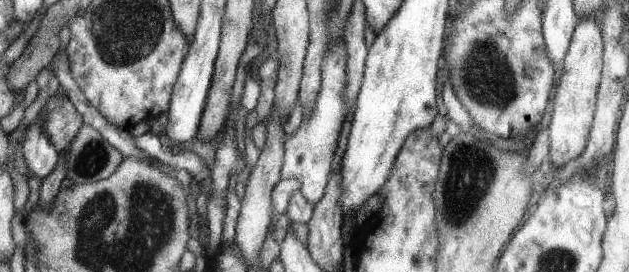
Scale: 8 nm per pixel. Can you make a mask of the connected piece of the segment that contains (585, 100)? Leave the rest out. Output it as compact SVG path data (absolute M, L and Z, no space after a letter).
M582 16L573 31L567 56L560 64L563 74L559 78L555 98L553 98L553 112L549 126L550 148L548 157L557 166L569 168L573 162L584 153L592 132L595 120L597 101L599 95L597 88L601 80L601 66L604 66L603 39L599 22L591 16Z

